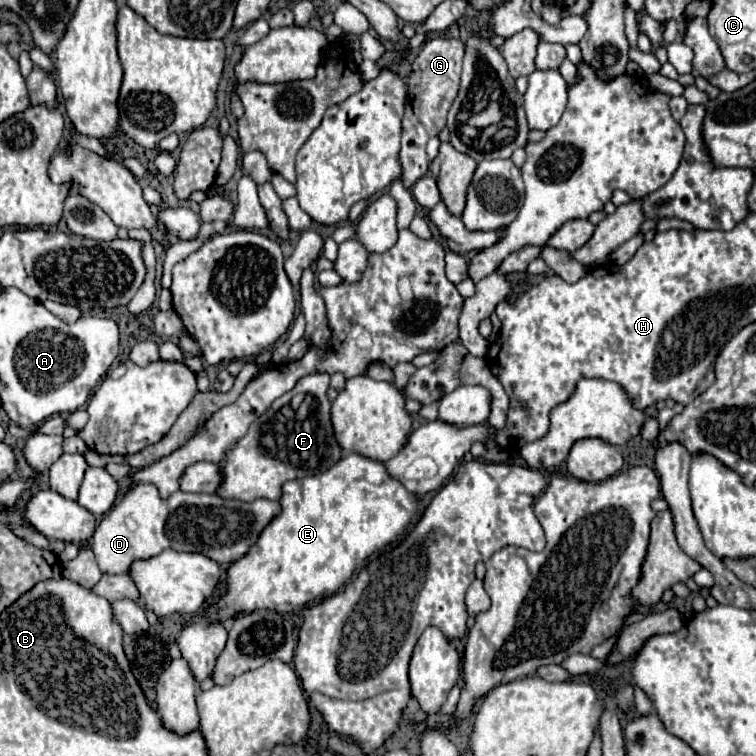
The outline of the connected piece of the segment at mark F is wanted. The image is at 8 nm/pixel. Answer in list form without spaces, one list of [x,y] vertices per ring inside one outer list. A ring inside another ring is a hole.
[[[312,372],[304,380],[296,382],[296,388],[276,398],[272,408],[258,420],[254,420],[248,432],[228,448],[224,464],[224,484],[216,488],[216,494],[224,500],[254,502],[256,498],[278,500],[282,484],[300,476],[314,476],[342,458],[342,448],[334,440],[330,424],[330,400],[326,390],[330,376],[326,372]]]

